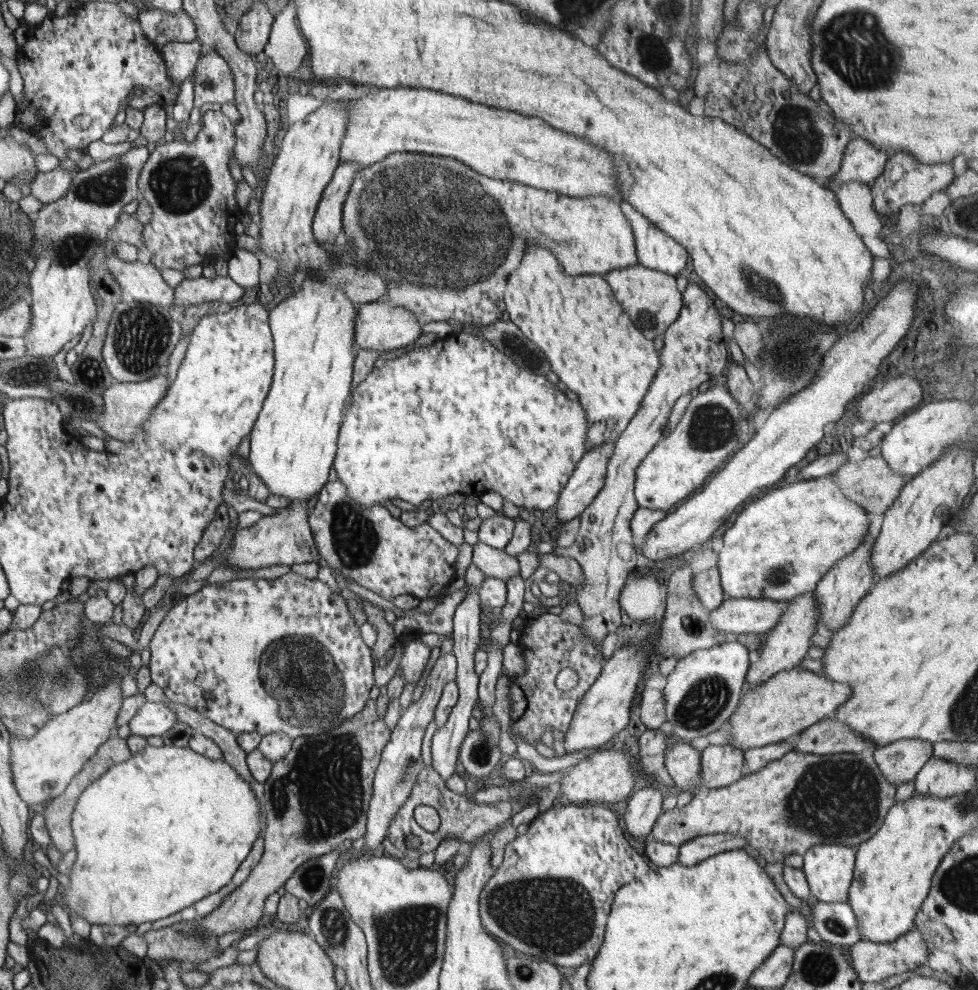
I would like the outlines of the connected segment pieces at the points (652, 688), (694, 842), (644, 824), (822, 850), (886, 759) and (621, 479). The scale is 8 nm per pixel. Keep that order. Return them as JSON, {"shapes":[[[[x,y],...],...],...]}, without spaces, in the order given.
{"shapes":[[[[666,658],[650,670],[650,676],[646,678],[644,691],[640,697],[640,720],[648,729],[657,729],[666,722],[665,699],[668,695],[663,694],[666,677],[674,671],[680,658]]],[[[718,833],[706,836],[697,836],[680,847],[678,864],[696,865],[711,856],[730,850],[738,850],[747,845],[747,840],[741,836]]],[[[652,786],[643,787],[627,799],[627,809],[623,814],[626,820],[626,832],[636,840],[650,838],[652,827],[663,813],[664,796],[659,789]]],[[[821,844],[804,854],[803,871],[812,896],[822,902],[847,902],[857,849],[844,844]]],[[[898,740],[874,749],[881,773],[891,785],[913,780],[933,756],[933,744],[924,740]]],[[[688,284],[686,289],[684,290],[683,294],[683,305],[682,310],[680,311],[680,314],[678,315],[678,318],[665,330],[664,333],[664,346],[659,354],[659,359],[661,360],[661,367],[656,371],[656,374],[654,375],[654,378],[652,379],[652,382],[650,383],[648,392],[646,392],[645,397],[643,398],[642,404],[640,405],[639,411],[634,415],[634,418],[630,420],[628,423],[628,426],[621,432],[621,435],[617,438],[616,444],[614,446],[614,452],[612,453],[612,456],[608,460],[608,467],[606,467],[606,480],[604,480],[604,487],[602,488],[602,491],[596,495],[594,498],[594,501],[592,501],[592,504],[590,504],[590,507],[587,507],[586,510],[584,510],[584,513],[582,513],[579,516],[580,519],[580,525],[578,526],[578,531],[575,532],[577,538],[575,538],[574,545],[572,548],[564,547],[560,552],[564,554],[564,556],[569,556],[574,558],[574,560],[578,561],[578,564],[582,567],[584,576],[585,576],[585,582],[583,584],[580,584],[578,589],[576,590],[576,597],[575,602],[578,604],[578,607],[580,608],[581,612],[584,613],[585,619],[584,619],[584,628],[580,626],[580,628],[584,631],[583,637],[586,637],[594,646],[596,646],[597,640],[603,640],[604,637],[611,632],[617,632],[619,626],[622,624],[622,618],[620,617],[621,608],[619,604],[619,597],[620,592],[625,587],[625,584],[628,580],[628,574],[635,568],[636,566],[636,556],[639,553],[638,549],[638,543],[634,540],[634,537],[631,532],[631,521],[633,518],[633,514],[637,511],[638,504],[636,503],[636,500],[634,498],[634,473],[636,473],[636,469],[638,469],[638,465],[640,465],[640,462],[644,461],[646,459],[646,456],[649,452],[659,443],[659,440],[663,437],[663,430],[665,430],[665,424],[668,422],[668,417],[670,416],[670,411],[672,410],[672,406],[674,406],[674,402],[680,398],[680,396],[684,396],[684,394],[688,394],[694,390],[694,388],[698,388],[702,382],[710,382],[713,378],[716,378],[716,376],[720,376],[720,374],[724,374],[724,368],[728,366],[728,345],[724,342],[724,334],[722,333],[722,318],[720,318],[720,314],[718,313],[718,310],[716,306],[714,305],[714,301],[712,301],[712,298],[708,296],[708,294],[702,290],[702,288],[698,287],[696,284]]]]}

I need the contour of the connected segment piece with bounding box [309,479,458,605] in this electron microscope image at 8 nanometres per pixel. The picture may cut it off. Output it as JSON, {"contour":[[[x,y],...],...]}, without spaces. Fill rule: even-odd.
{"contour":[[[340,479],[326,484],[318,496],[314,510],[309,514],[309,526],[316,538],[317,548],[320,550],[321,558],[328,562],[331,572],[340,574],[345,581],[362,585],[368,590],[380,596],[383,603],[391,605],[395,597],[402,594],[412,594],[418,598],[439,598],[440,593],[455,578],[456,570],[454,564],[458,560],[458,548],[445,540],[434,528],[425,523],[424,525],[409,528],[402,524],[381,504],[372,508],[358,506],[346,492],[346,486]]]}

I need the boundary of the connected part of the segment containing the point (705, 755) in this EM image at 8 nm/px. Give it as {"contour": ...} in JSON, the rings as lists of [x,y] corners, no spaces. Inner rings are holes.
{"contour":[[[709,745],[701,752],[701,784],[698,788],[720,788],[744,775],[744,751],[732,745]]]}

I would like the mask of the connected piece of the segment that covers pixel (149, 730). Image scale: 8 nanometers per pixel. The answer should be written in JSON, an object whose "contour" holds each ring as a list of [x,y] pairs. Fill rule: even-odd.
{"contour":[[[148,702],[144,703],[136,715],[130,720],[131,735],[144,736],[146,738],[152,736],[164,735],[174,725],[179,722],[178,715],[173,713],[168,705],[164,702]]]}

